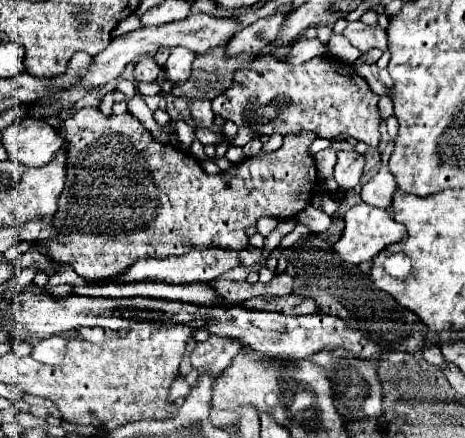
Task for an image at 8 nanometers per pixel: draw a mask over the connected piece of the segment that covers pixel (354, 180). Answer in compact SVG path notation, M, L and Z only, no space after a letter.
M338 151L338 163L334 169L334 179L346 191L354 189L360 183L362 169L366 165L366 157L358 151Z

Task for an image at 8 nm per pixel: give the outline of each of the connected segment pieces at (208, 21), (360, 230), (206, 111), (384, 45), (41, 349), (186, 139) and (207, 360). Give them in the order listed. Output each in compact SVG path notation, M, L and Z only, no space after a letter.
M194 13L186 19L180 19L178 23L164 23L160 27L142 27L138 31L132 31L124 37L116 37L102 53L98 53L94 57L94 65L88 69L88 73L82 77L82 85L86 87L100 87L112 79L116 79L124 65L136 61L138 57L144 57L144 55L152 55L156 49L162 49L162 47L186 47L194 53L204 53L208 49L214 49L218 45L224 45L226 41L230 41L230 37L240 31L240 21L238 17L212 17L212 15L206 15L206 13Z
M358 203L354 207L350 207L344 215L344 233L340 237L340 241L334 245L334 251L348 263L364 263L374 259L382 249L386 249L392 243L398 243L406 239L406 227L400 225L398 221L394 221L386 209L380 207L372 207L368 203Z
M190 99L190 113L194 115L196 127L214 129L214 111L210 107L208 99Z
M352 21L344 29L344 35L362 53L374 48L380 49L383 52L388 50L387 34L380 25L372 27L372 25L364 25L362 21Z
M52 335L48 339L42 339L42 341L38 341L34 345L32 357L36 361L46 363L46 365L58 367L62 363L64 353L66 353L66 343L68 343L68 337L66 335Z
M183 120L175 121L177 128L177 138L180 143L186 148L189 149L192 145L192 142L195 139L195 132L187 123Z
M210 335L204 343L196 343L196 349L190 355L192 365L204 373L210 371L220 375L230 361L240 353L242 343L234 343L234 339L222 339L222 335Z

